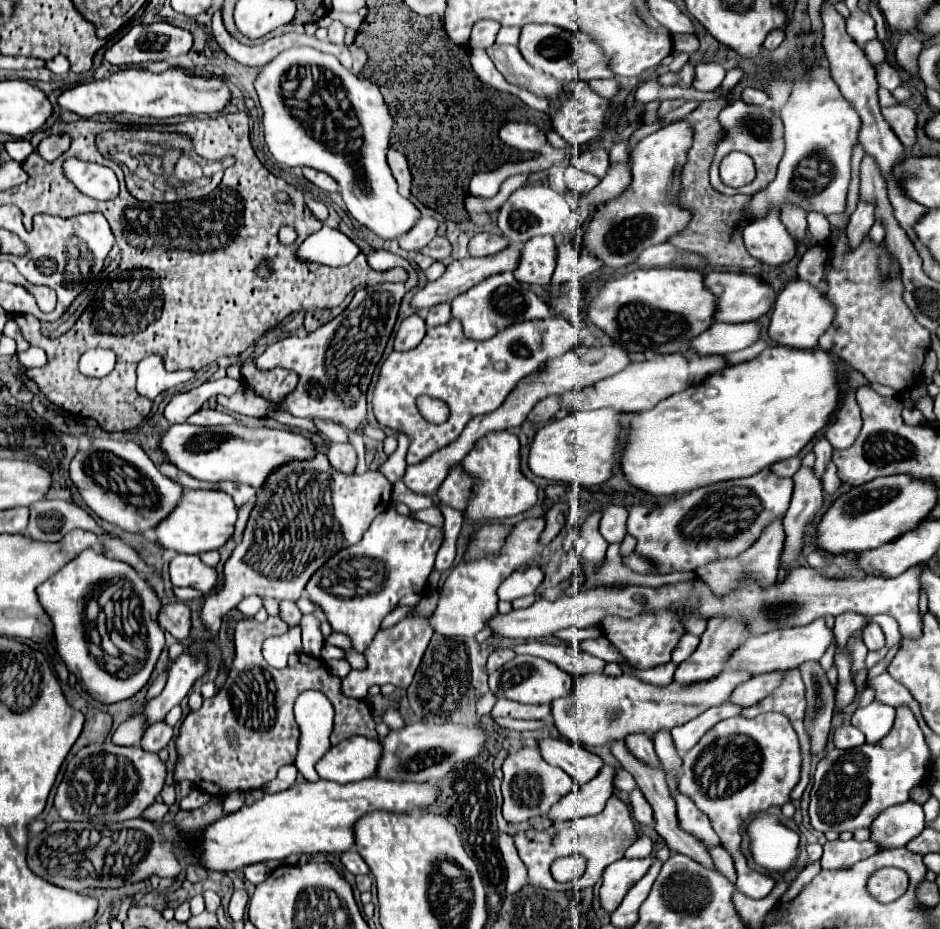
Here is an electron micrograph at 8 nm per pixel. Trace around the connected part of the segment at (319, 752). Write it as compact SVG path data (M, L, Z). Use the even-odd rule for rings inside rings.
M305 690L295 702L295 720L301 730L297 770L307 782L317 782L315 762L329 750L329 734L333 728L333 704L317 690Z

